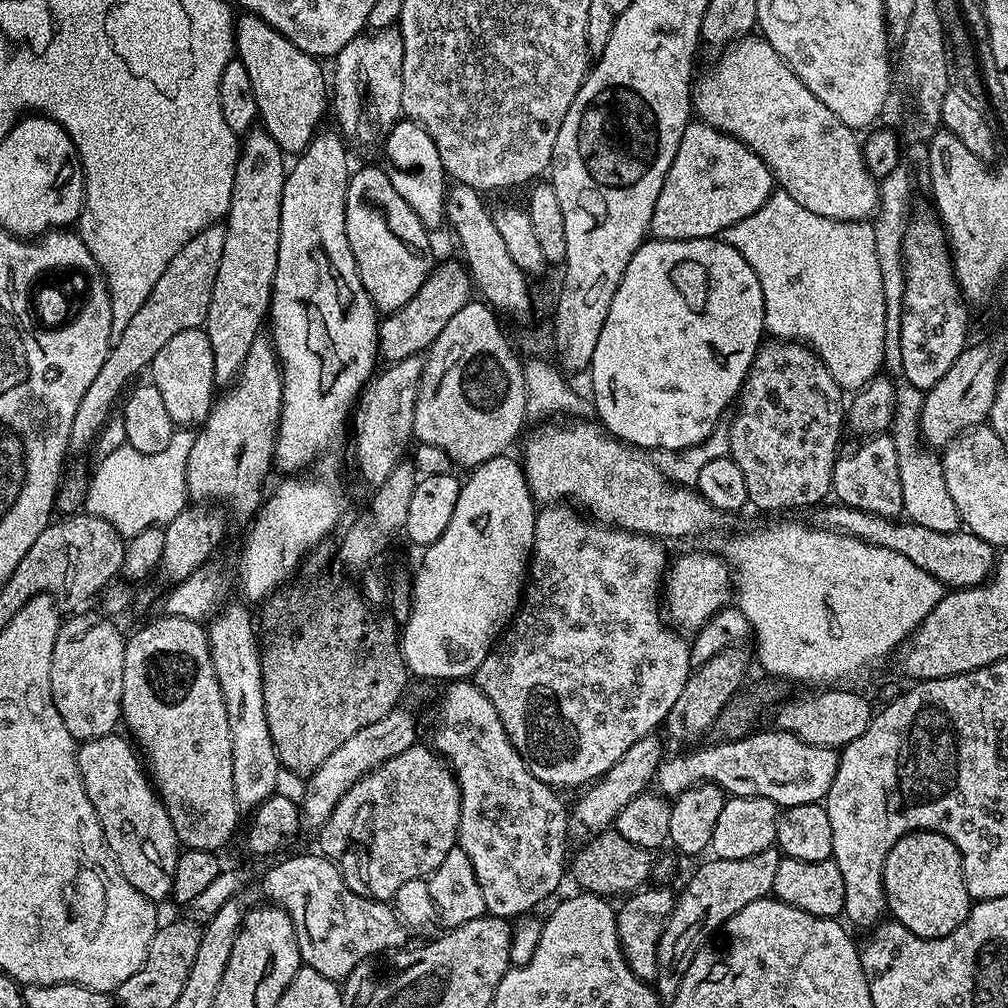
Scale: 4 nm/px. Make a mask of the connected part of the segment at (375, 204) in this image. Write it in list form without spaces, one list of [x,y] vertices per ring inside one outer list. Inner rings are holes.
[[[360,168],[351,173],[346,190],[346,238],[350,238],[350,250],[354,254],[354,262],[358,266],[358,274],[362,278],[362,286],[381,313],[396,312],[426,282],[426,278],[434,267],[432,260],[432,240],[430,230],[410,210],[410,206],[402,199],[402,194],[394,190],[394,182],[390,182],[387,171],[380,168]]]

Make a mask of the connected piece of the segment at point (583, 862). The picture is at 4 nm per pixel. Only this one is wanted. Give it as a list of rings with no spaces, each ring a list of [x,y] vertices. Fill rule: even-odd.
[[[615,830],[595,833],[585,844],[588,845],[570,860],[570,876],[581,884],[579,887],[583,891],[594,892],[605,898],[624,898],[649,883],[654,872],[654,856],[649,849],[634,846],[634,842],[626,842],[626,838],[622,838],[622,834]]]

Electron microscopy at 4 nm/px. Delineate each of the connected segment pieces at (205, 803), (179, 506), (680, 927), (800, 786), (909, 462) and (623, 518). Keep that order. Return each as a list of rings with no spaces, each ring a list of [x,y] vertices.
[[[157,616],[157,620],[150,621],[145,628],[127,637],[122,666],[122,720],[125,725],[128,723],[133,736],[131,739],[142,752],[144,747],[143,755],[154,777],[155,791],[164,801],[174,834],[181,845],[185,849],[219,853],[220,847],[236,832],[238,813],[230,722],[226,716],[222,686],[218,684],[218,674],[214,672],[205,625],[182,616]]]
[[[180,428],[162,452],[144,453],[125,444],[104,456],[101,465],[89,477],[87,513],[104,518],[128,540],[148,528],[173,521],[187,507],[190,498],[185,476],[190,446],[194,446],[193,433]]]
[[[775,847],[762,850],[758,854],[750,854],[750,858],[708,858],[708,861],[689,878],[684,893],[681,891],[677,895],[676,905],[658,944],[658,966],[654,987],[661,1001],[672,1000],[674,994],[678,994],[678,986],[682,986],[682,978],[690,962],[694,962],[698,950],[709,943],[710,937],[717,929],[734,914],[738,914],[742,906],[750,906],[750,902],[763,900],[772,892],[781,859],[781,853]]]
[[[756,730],[743,736],[741,740],[721,739],[720,744],[712,744],[709,748],[686,752],[682,756],[669,755],[656,771],[655,787],[665,797],[675,798],[696,784],[717,784],[729,797],[761,796],[762,798],[770,798],[770,802],[774,802],[781,809],[823,801],[834,782],[834,774],[838,774],[840,752],[835,748],[814,746],[802,742],[802,738],[798,738],[792,732],[771,731],[759,732]]]
[[[907,382],[896,390],[896,412],[893,414],[890,435],[898,450],[898,470],[902,478],[902,502],[907,519],[913,524],[926,526],[926,530],[955,532],[961,527],[958,506],[946,490],[946,474],[940,465],[940,456],[930,451],[920,438],[920,415],[924,405],[924,392],[912,388]]]
[[[588,418],[567,422],[537,423],[540,425],[532,436],[525,435],[522,440],[524,477],[532,499],[541,505],[571,502],[599,523],[669,541],[679,536],[700,536],[722,518],[698,491],[663,476],[655,463],[644,457],[647,455],[608,435],[599,423]]]

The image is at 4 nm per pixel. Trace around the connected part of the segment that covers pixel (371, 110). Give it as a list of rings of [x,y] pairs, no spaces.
[[[393,26],[391,28],[372,30],[367,34],[356,36],[350,42],[346,42],[346,46],[342,46],[342,50],[334,58],[334,64],[336,64],[336,69],[330,72],[330,96],[334,101],[334,112],[336,108],[336,120],[340,123],[340,125],[338,125],[339,131],[343,133],[349,141],[352,139],[356,144],[372,144],[376,139],[379,141],[381,137],[387,133],[388,129],[391,128],[397,120],[401,119],[402,116],[402,90],[404,87],[402,86],[402,34],[400,33],[399,27]]]

